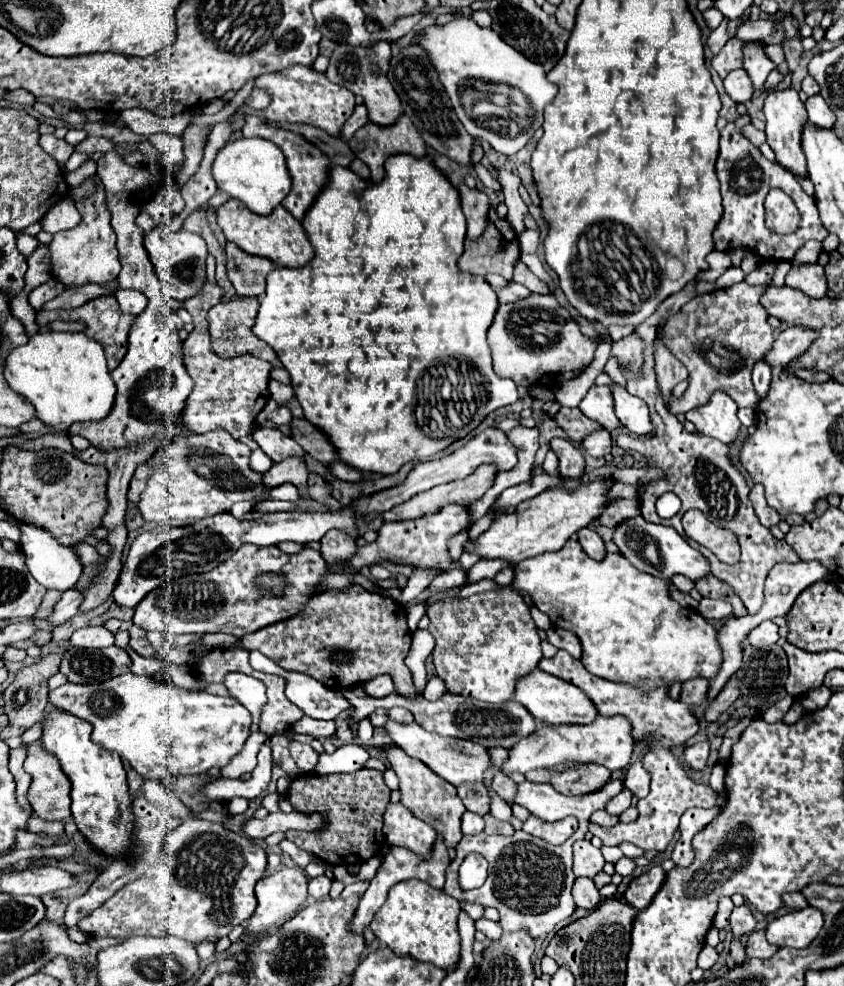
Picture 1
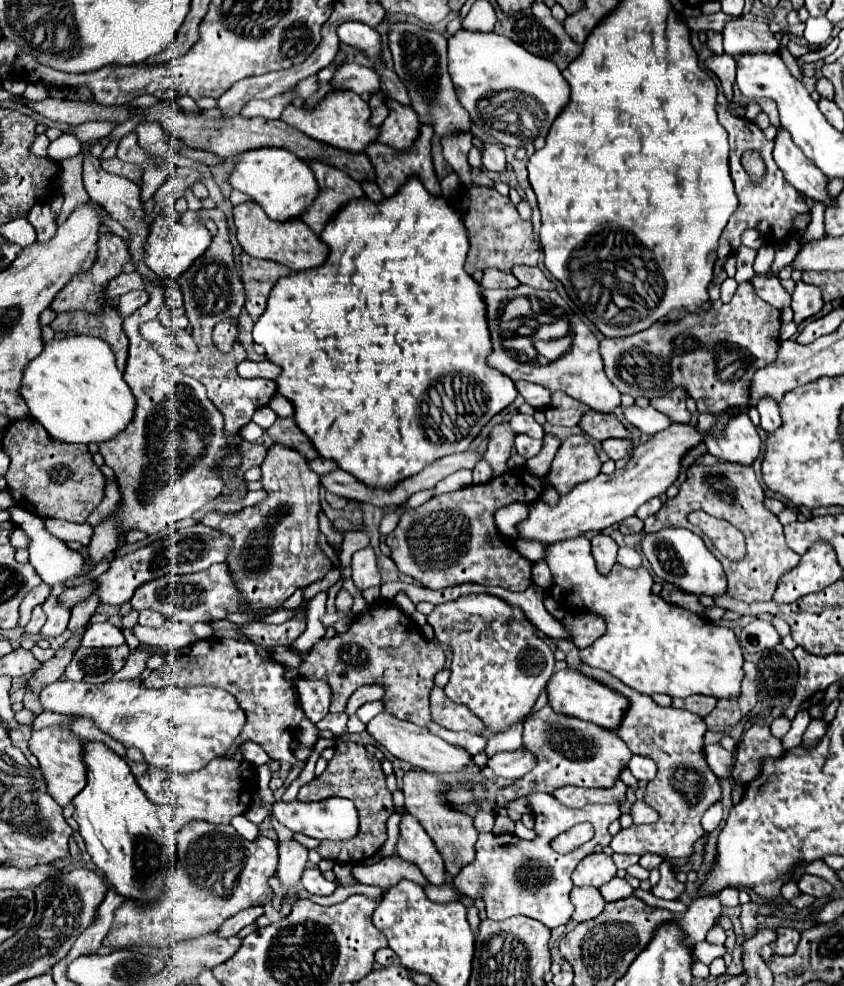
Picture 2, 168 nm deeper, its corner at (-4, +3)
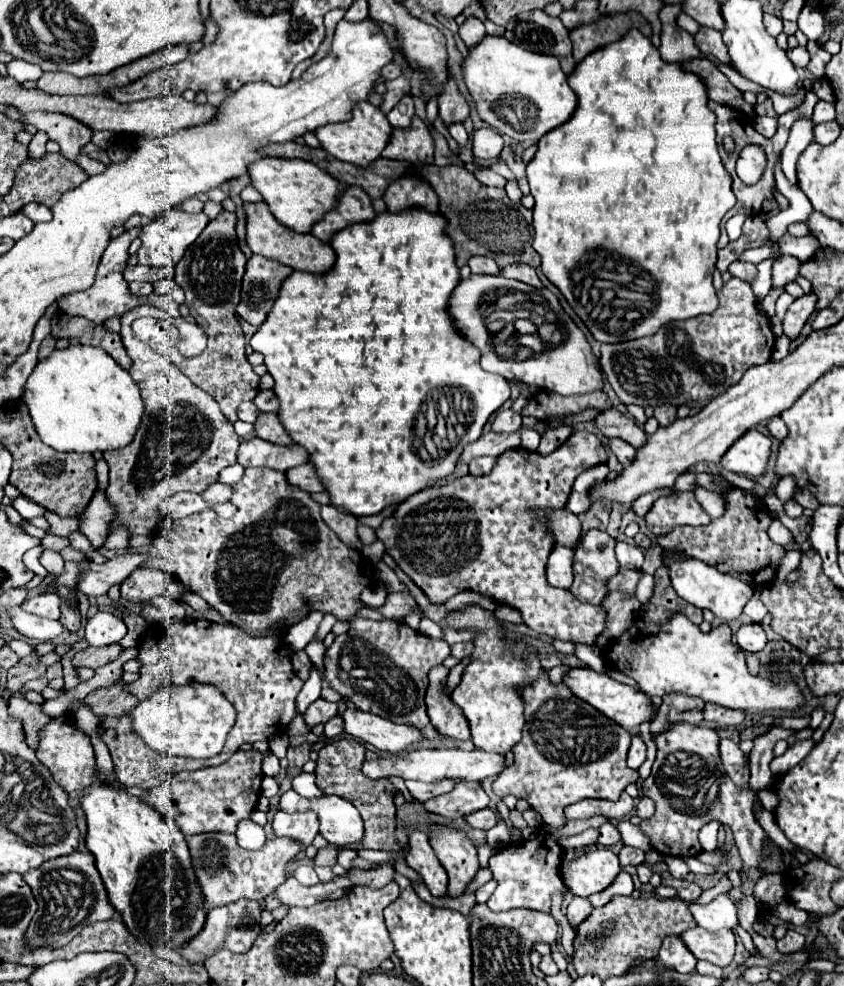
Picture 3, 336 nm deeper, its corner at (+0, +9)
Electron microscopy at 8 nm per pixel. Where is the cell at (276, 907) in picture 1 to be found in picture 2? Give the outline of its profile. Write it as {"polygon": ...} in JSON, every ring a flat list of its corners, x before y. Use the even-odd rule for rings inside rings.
{"polygon":[[295,839,279,845,279,871,277,871,277,875,287,887,295,887,297,881,301,879,301,873,307,865,307,853,309,853,309,849]]}

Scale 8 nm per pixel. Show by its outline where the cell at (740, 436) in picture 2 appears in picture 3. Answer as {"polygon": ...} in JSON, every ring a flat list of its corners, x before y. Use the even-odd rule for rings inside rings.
{"polygon":[[753,427,749,429,749,433,743,433,727,449,719,465,733,473,759,477,765,473,769,453,771,453,771,439]]}

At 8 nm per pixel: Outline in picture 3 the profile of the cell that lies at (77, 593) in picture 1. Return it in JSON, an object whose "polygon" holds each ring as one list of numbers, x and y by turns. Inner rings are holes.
{"polygon":[[11,609,11,617,13,617,15,629,19,633,27,635,29,639,51,641,51,639,59,637,63,631,63,625,59,623,59,620,41,618,30,613,25,613,21,609]]}

